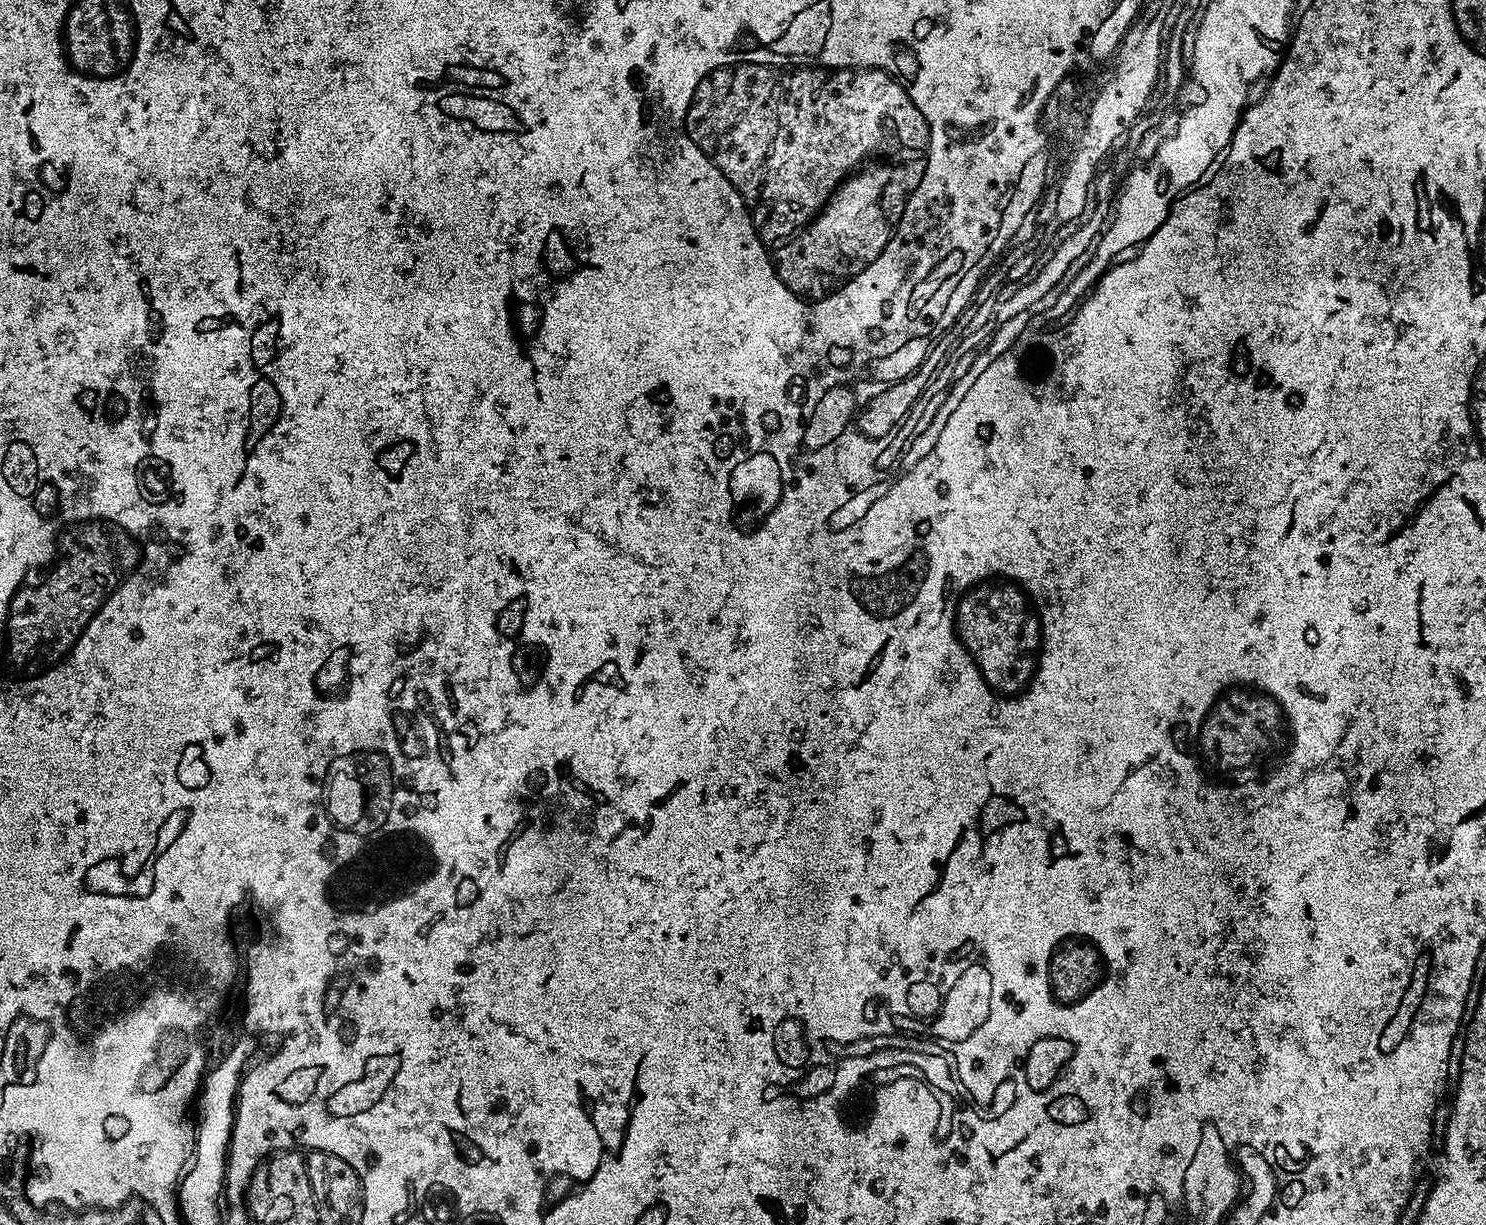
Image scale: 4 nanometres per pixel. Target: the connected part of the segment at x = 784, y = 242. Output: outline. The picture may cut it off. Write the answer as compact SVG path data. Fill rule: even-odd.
M806 66L801 72L792 72L788 76L783 76L781 72L768 72L768 68L715 68L711 76L702 78L700 88L692 96L692 107L684 119L684 129L744 199L752 225L756 227L758 238L772 259L778 278L794 295L809 302L821 299L829 292L836 292L847 280L855 278L870 261L878 258L879 247L852 248L856 240L856 220L868 220L870 227L880 228L888 219L891 221L899 217L906 198L911 196L918 182L922 182L924 173L924 120L916 116L916 108L908 104L904 92L900 92L900 88L896 88L888 76L880 76L880 68L834 68L832 76L826 75L826 68L819 66ZM820 184L840 185L833 196L827 196Z

